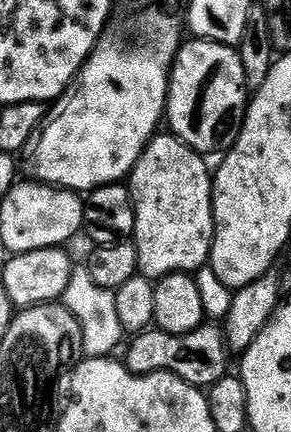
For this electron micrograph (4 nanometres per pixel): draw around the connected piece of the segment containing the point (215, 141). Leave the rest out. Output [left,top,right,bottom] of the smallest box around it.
[165,40,248,152]

